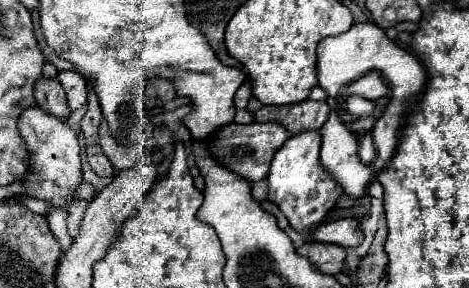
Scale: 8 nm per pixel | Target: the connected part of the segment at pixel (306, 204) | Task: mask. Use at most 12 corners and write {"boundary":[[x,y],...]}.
{"boundary":[[321,134],[273,156],[269,200],[303,234],[345,194],[319,160]]}

